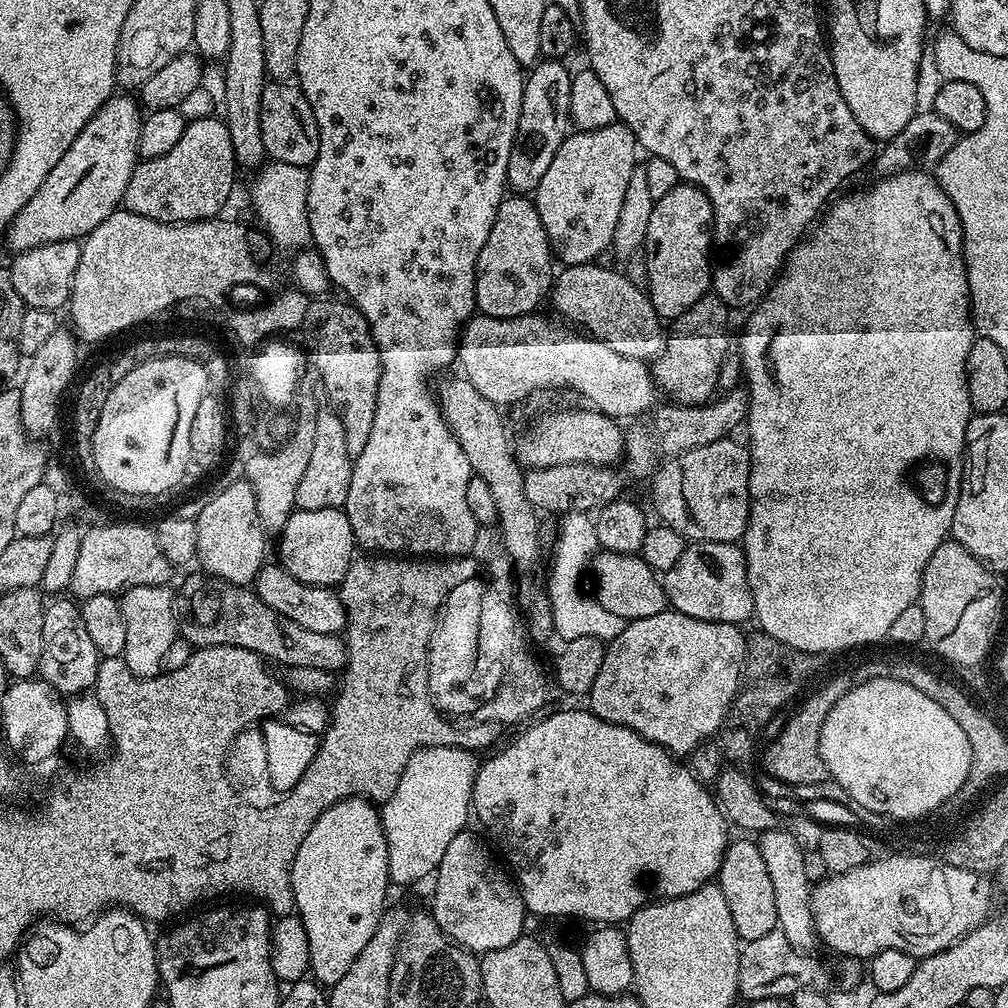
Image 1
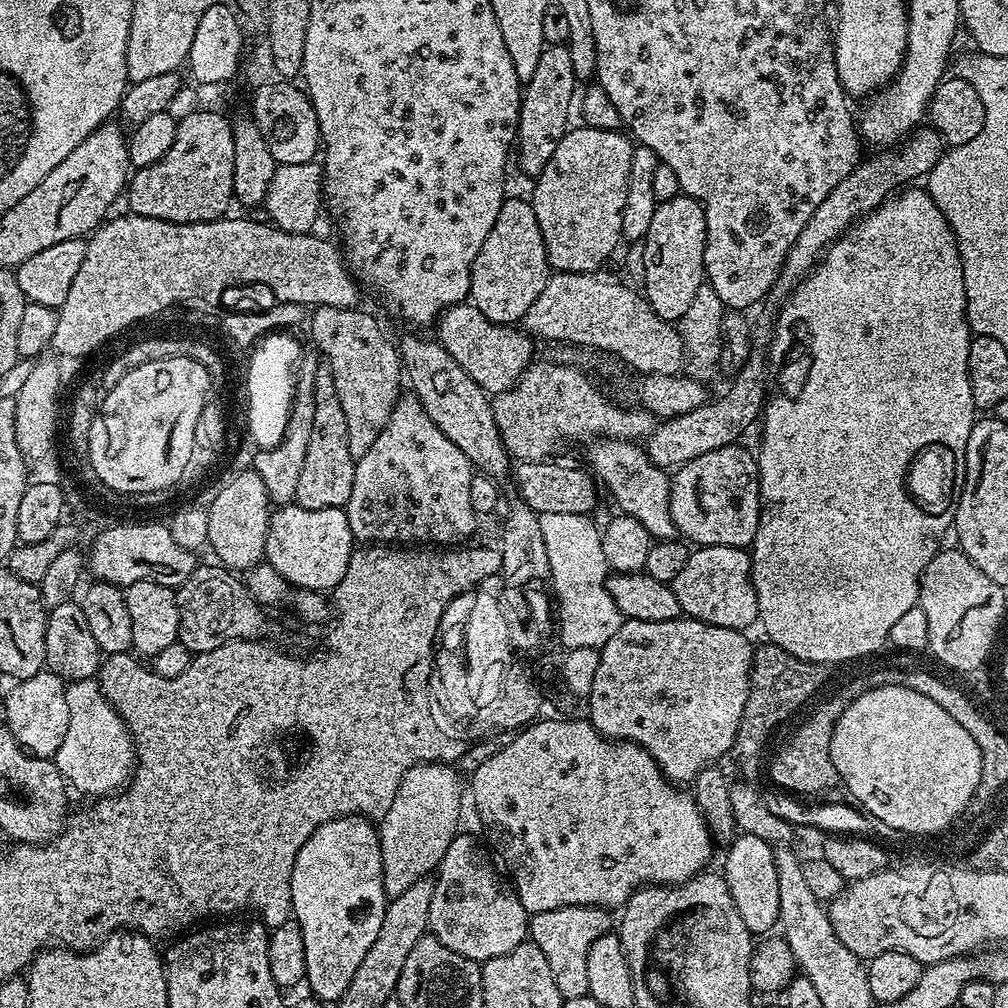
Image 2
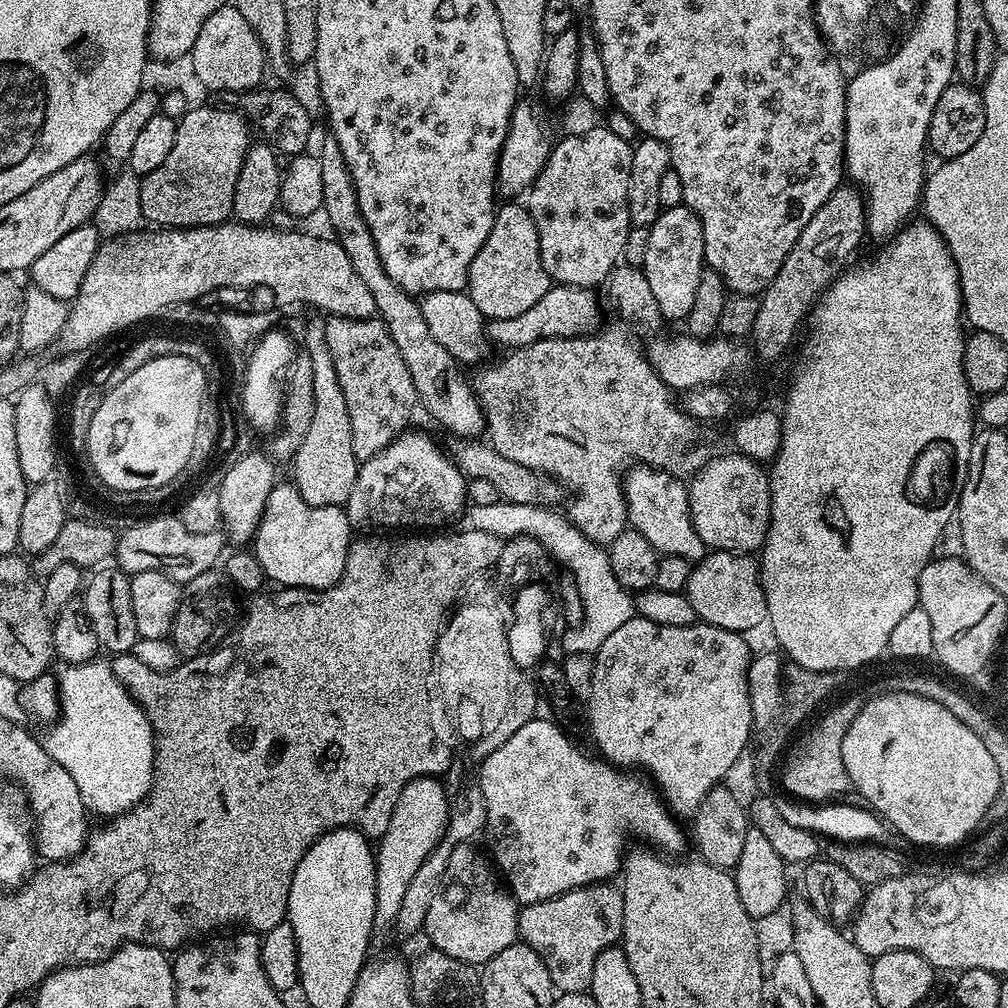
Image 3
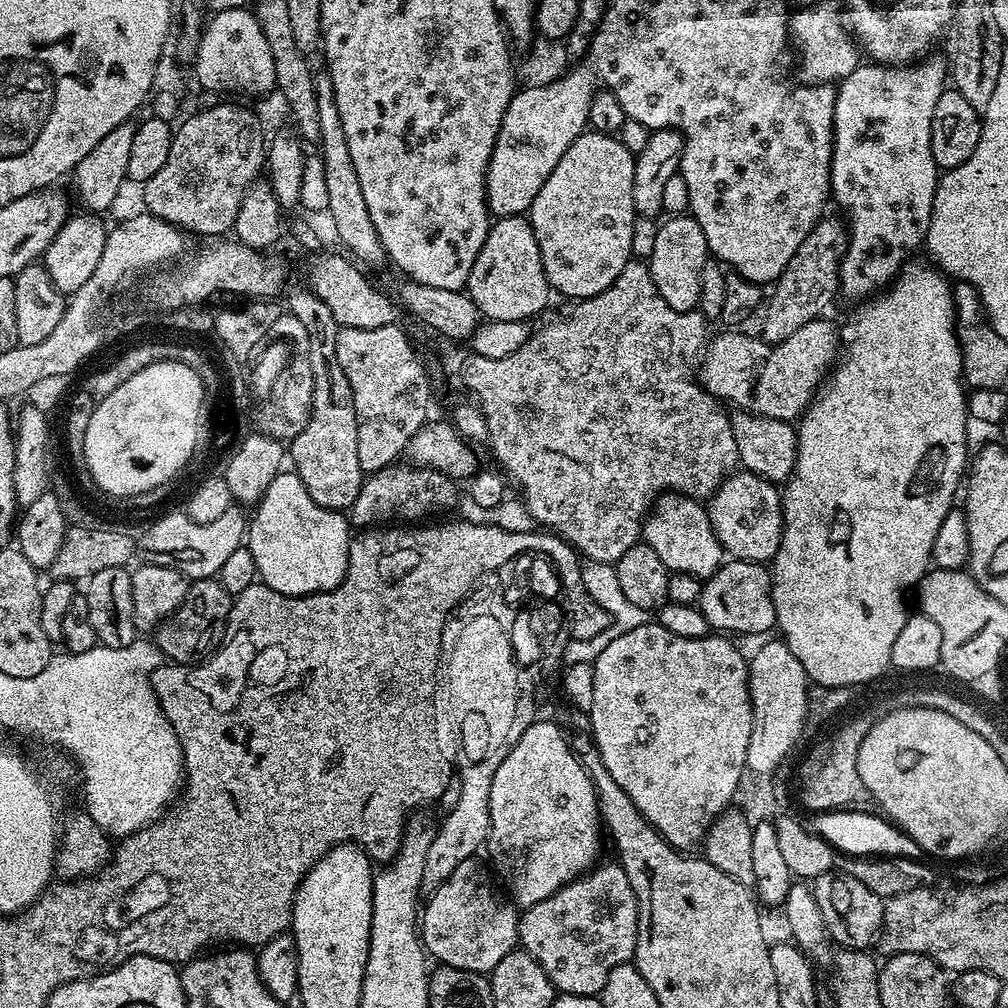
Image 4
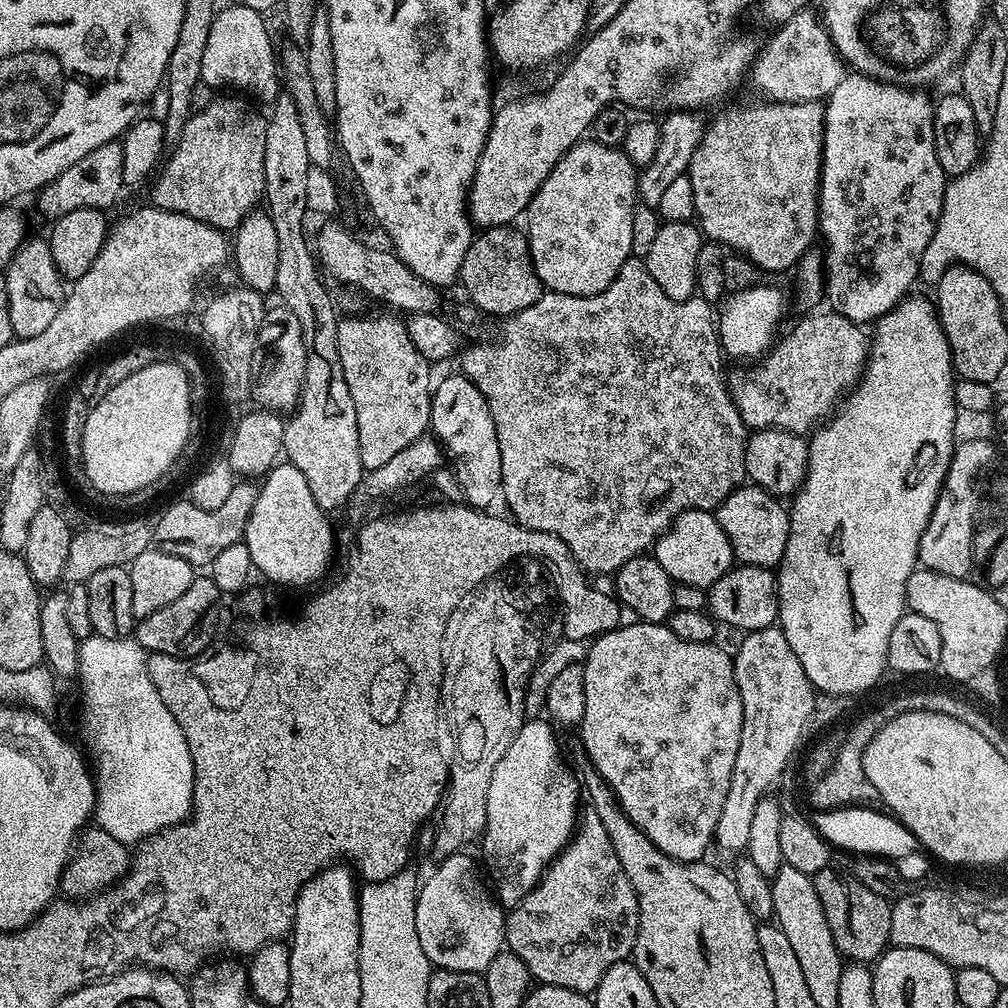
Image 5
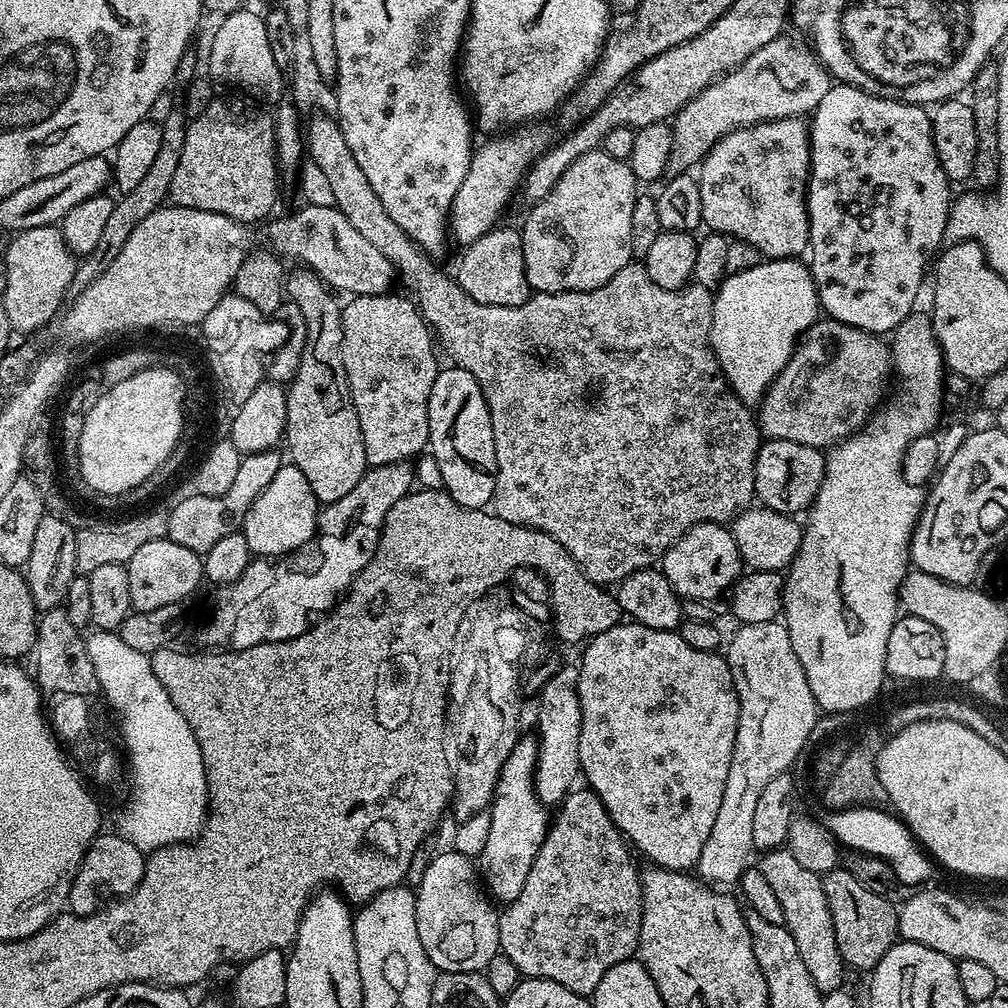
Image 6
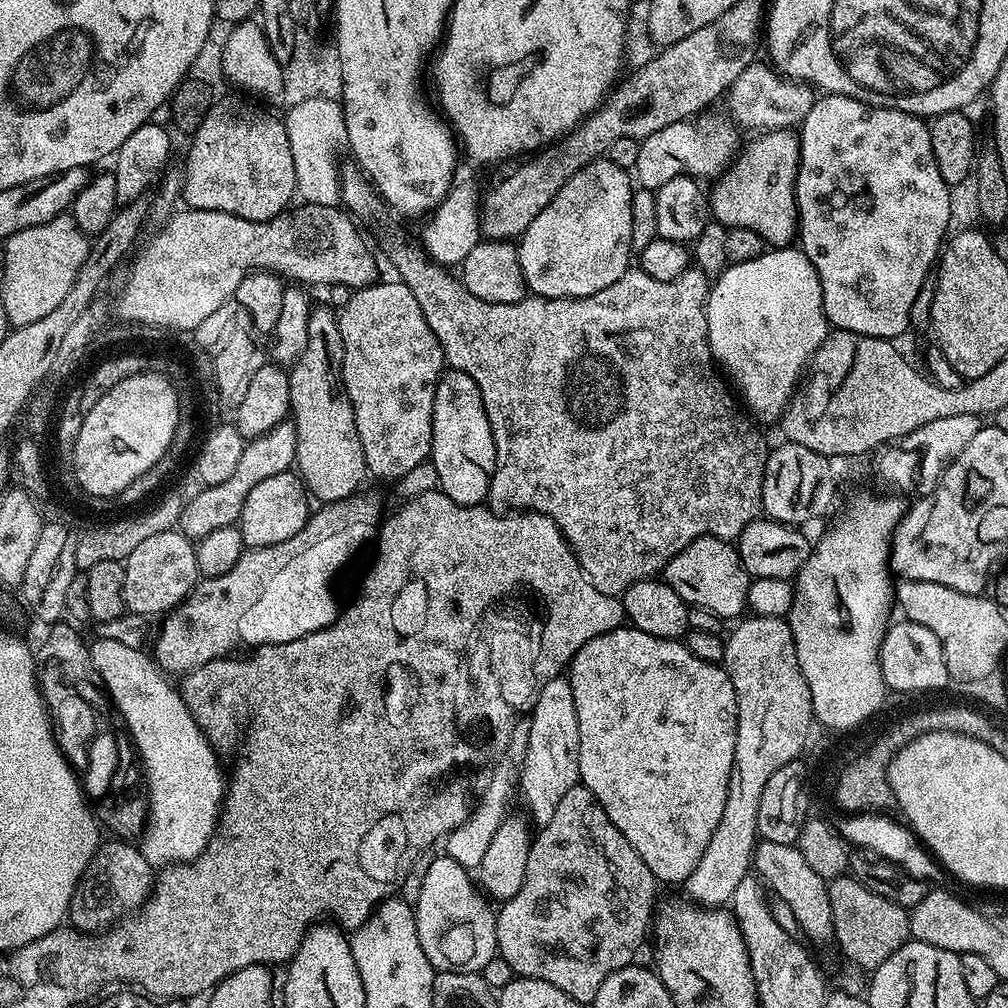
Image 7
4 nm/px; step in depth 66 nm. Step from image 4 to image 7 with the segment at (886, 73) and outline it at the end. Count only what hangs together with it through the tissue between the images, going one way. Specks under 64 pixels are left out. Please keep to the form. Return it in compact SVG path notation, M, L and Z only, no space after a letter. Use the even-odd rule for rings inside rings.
M824 94L817 99L815 106L810 110L810 114L806 114L803 124L799 125L798 135L800 138L800 165L798 166L798 178L796 179L796 209L798 210L798 218L800 219L798 225L798 244L806 254L806 258L810 258L810 262L814 266L814 270L820 279L820 285L822 286L822 302L824 303L824 313L826 314L828 323L833 329L842 332L853 332L854 334L862 334L863 336L877 336L883 340L897 338L896 336L902 335L904 331L909 331L910 310L914 303L914 298L918 297L918 292L922 290L924 280L929 279L930 273L937 263L938 257L942 251L942 245L949 235L948 223L952 220L952 196L948 193L951 192L950 186L942 178L942 174L938 174L938 162L934 162L934 150L930 146L930 127L921 117L911 116L902 110L878 108L875 104L863 104L863 102L855 96L833 96L831 94Z

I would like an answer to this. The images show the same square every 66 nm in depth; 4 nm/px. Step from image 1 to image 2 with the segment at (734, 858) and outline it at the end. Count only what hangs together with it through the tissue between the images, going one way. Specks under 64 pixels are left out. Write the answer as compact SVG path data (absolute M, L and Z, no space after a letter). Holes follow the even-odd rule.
M740 832L727 845L724 856L722 875L726 886L730 886L730 896L734 898L734 906L738 906L738 914L742 914L742 922L746 922L746 930L753 934L768 934L780 923L778 910L778 866L773 845L762 838L754 838L754 834Z

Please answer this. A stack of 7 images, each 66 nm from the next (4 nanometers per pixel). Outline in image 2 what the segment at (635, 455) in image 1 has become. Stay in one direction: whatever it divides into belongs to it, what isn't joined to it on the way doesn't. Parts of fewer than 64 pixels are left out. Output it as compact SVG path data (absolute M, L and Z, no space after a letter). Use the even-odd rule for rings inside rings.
M769 314L762 315L752 326L752 346L746 364L732 379L731 386L719 400L713 399L689 414L671 416L663 419L653 427L651 435L646 438L645 452L651 461L660 468L668 470L679 467L686 461L701 457L711 450L735 443L744 430L748 429L763 413L764 401L767 399L770 382L770 338L774 326Z

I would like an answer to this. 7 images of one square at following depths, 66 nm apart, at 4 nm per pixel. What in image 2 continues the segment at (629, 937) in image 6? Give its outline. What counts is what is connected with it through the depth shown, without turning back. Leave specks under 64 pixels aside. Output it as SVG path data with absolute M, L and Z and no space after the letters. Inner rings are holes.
M562 906L558 910L531 913L528 934L531 943L546 954L554 982L564 1000L573 1000L588 995L586 982L586 958L590 958L590 946L607 932L613 931L614 916L609 909L598 906Z

